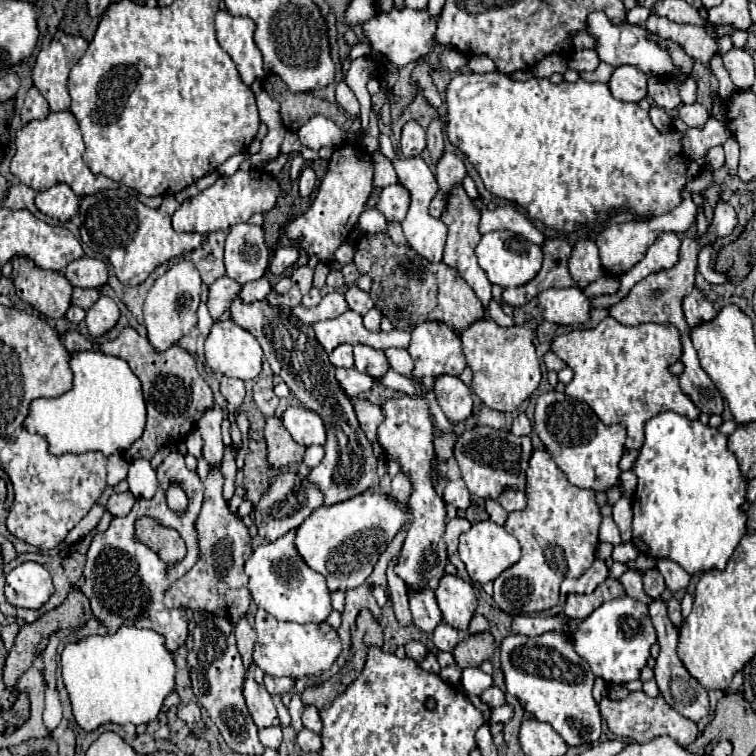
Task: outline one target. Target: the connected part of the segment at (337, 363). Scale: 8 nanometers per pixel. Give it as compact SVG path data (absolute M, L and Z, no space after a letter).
M348 343L338 345L338 347L330 353L330 363L332 363L334 367L352 367L352 365L354 365L352 345L348 345Z

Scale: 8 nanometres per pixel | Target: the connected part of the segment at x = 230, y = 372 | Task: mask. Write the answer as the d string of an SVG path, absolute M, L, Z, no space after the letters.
M216 321L210 329L210 335L206 337L204 349L206 349L206 365L218 375L248 381L248 379L256 379L258 373L262 371L260 343L246 329L238 327L234 321Z

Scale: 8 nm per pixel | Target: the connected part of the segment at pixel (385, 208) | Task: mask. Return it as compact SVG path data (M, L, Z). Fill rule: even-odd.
M398 183L384 187L376 207L378 207L378 211L382 211L386 221L402 221L410 207L410 193L406 191L406 187L402 187Z

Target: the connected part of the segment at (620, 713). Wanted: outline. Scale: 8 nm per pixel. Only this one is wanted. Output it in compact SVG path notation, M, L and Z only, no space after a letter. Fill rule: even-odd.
M636 691L636 693L628 693L628 697L620 699L620 701L612 701L612 699L602 699L600 701L600 715L606 719L608 729L618 735L618 737L626 737L632 739L636 743L646 743L652 741L654 737L660 735L668 735L672 737L678 745L688 747L696 737L698 737L698 727L694 721L678 715L678 711L674 711L662 697L648 697L644 691Z

